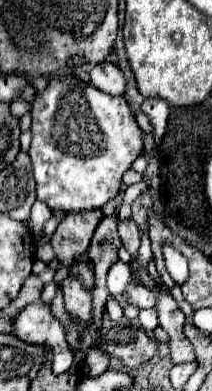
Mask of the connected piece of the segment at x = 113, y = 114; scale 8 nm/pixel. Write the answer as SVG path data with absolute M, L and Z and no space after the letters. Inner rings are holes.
M59 74L49 78L47 88L35 94L31 116L33 140L29 156L33 162L39 200L43 200L51 210L71 212L101 208L109 200L117 198L123 174L131 168L133 160L143 154L143 130L139 128L125 96L111 96L73 74Z

